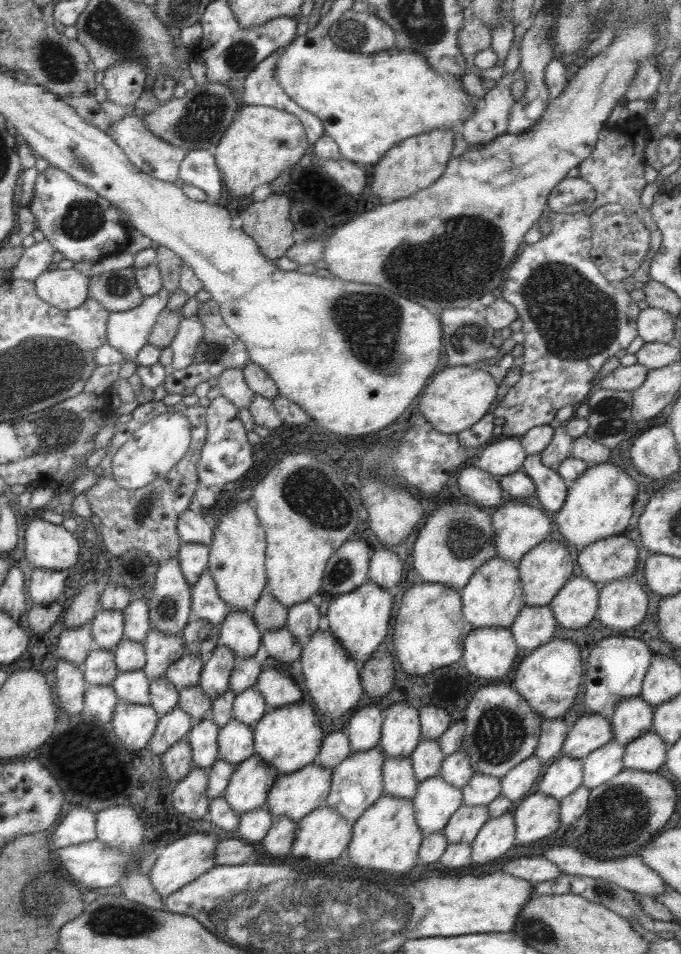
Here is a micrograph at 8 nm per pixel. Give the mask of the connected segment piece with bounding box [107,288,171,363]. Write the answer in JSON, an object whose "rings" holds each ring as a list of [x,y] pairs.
{"rings":[[[162,288],[158,294],[142,299],[137,307],[110,313],[107,343],[122,354],[124,363],[136,362],[138,352],[149,343],[153,326],[170,297],[168,290]]]}

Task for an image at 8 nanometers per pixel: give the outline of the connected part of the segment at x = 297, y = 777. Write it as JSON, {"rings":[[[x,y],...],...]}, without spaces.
{"rings":[[[310,764],[298,772],[278,775],[276,782],[272,785],[267,798],[267,807],[274,816],[288,817],[294,822],[302,820],[315,808],[325,806],[327,796],[331,791],[333,770],[322,768],[318,764]]]}

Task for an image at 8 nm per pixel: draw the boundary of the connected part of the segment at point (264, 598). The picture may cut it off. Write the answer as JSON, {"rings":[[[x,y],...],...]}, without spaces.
{"rings":[[[266,584],[253,606],[253,619],[261,630],[279,629],[286,624],[288,607],[282,604]]]}

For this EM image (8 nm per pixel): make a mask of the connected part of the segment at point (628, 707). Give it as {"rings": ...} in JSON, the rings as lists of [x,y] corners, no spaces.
{"rings":[[[641,695],[622,700],[610,720],[614,739],[626,746],[653,731],[653,718],[654,708]]]}

